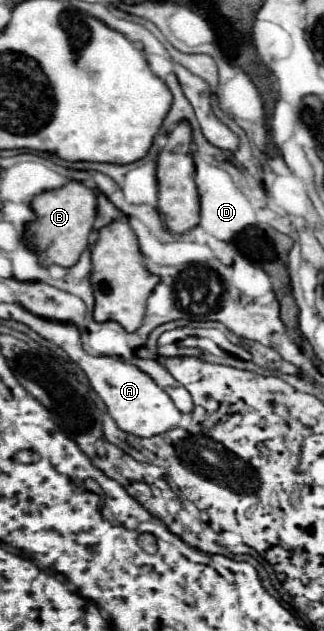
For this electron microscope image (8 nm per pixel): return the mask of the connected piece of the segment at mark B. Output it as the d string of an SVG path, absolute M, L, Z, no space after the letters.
M69 181L59 191L45 191L37 195L31 203L35 211L35 221L25 225L23 241L27 249L39 255L39 263L49 265L61 265L61 267L73 267L81 253L87 247L89 233L93 229L95 213L97 213L97 197L91 189L87 189L79 181Z

